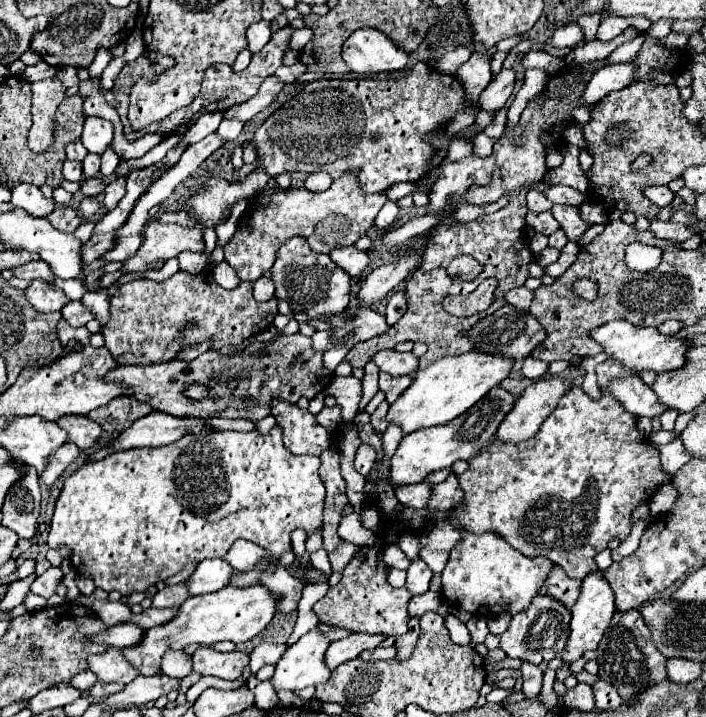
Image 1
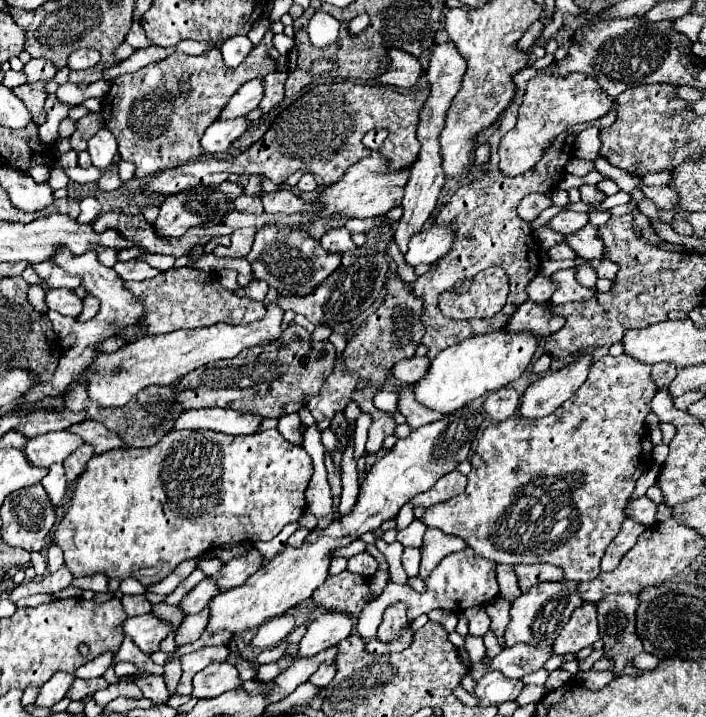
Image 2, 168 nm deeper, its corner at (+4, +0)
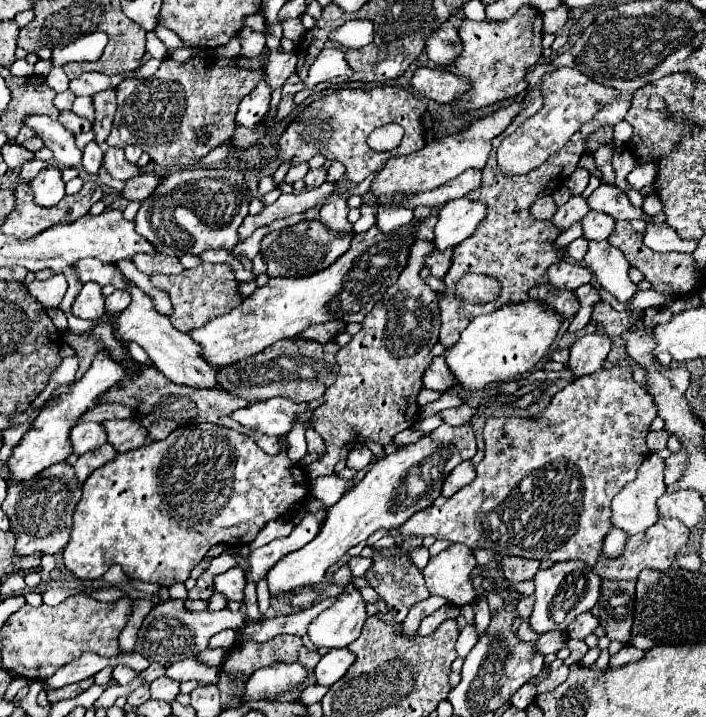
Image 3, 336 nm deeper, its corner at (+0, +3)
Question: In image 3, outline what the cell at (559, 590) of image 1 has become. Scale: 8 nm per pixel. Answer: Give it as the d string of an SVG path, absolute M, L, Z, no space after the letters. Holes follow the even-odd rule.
M503 557L501 565L503 565L505 577L511 583L533 579L537 571L553 567L551 561L533 561L533 559L523 559L523 557Z

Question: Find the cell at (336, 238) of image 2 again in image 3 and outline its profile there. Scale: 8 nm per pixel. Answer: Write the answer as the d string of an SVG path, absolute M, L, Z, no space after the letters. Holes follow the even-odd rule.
M333 195L329 199L329 203L321 209L319 221L325 223L325 227L329 227L331 231L337 231L337 233L351 231L353 225L347 221L347 213L349 213L349 207L347 207L345 199L339 197L339 195Z

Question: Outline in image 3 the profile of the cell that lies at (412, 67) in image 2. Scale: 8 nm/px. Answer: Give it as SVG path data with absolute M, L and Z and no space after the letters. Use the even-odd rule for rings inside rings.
M419 67L411 77L411 87L413 91L437 103L451 103L469 89L469 83L463 77L457 77L455 73L441 67Z

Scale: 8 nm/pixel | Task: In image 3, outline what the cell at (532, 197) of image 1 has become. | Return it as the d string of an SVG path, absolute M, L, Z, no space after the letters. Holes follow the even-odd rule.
M545 195L545 197L539 197L529 211L531 211L533 219L545 221L545 219L551 219L551 217L553 217L555 209L557 209L557 205L555 205L553 197L551 197L551 195Z

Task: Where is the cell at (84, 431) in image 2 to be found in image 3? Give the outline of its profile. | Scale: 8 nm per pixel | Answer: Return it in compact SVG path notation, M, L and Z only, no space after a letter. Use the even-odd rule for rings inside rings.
M111 419L111 421L103 421L105 433L107 433L107 441L119 451L131 451L141 447L147 441L147 431L131 421L131 419Z

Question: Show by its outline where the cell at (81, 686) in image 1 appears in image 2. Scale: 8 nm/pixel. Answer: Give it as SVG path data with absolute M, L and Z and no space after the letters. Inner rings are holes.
M105 652L105 654L99 654L95 660L83 664L81 668L77 668L75 676L77 678L83 678L83 680L91 680L91 678L99 678L103 676L103 672L113 664L113 652Z

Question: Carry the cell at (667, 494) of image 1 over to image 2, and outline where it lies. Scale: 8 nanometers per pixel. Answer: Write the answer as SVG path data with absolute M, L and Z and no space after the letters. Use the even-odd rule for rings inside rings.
M641 496L641 498L627 502L623 512L625 512L625 518L631 516L635 522L639 522L647 528L657 522L657 504L653 500L649 500L647 496Z

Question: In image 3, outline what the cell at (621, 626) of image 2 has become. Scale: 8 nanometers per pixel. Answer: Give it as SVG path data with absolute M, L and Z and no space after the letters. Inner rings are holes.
M603 581L601 597L591 613L605 627L607 637L629 645L631 625L633 625L633 599L635 581Z

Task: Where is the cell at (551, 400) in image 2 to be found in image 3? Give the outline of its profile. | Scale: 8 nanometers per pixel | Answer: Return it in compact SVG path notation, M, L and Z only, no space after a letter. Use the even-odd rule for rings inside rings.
M587 333L575 341L569 351L569 371L575 377L595 373L605 363L611 349L611 339L601 333Z

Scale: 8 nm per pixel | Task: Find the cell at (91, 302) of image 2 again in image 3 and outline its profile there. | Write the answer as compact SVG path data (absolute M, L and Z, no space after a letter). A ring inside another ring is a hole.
M123 289L113 291L109 297L105 297L105 311L107 311L107 315L121 313L129 305L129 301L131 301L131 297L129 297L127 291L123 291Z

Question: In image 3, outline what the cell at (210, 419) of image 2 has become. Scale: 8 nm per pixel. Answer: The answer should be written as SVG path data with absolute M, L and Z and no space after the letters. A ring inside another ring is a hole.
M273 397L237 409L229 417L247 431L261 431L261 435L273 437L273 435L287 435L295 419L305 419L309 427L311 411L307 411L307 403L295 403L287 397Z

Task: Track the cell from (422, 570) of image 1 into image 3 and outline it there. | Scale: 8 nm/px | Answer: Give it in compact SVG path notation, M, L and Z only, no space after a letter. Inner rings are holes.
M421 545L421 547L413 547L413 549L405 549L405 553L411 557L413 565L421 571L423 570L423 567L429 563L429 549L427 549L427 547L423 547L423 545Z

